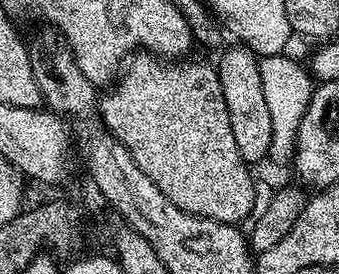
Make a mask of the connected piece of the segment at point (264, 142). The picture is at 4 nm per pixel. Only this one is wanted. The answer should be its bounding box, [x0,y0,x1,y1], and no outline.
[216,45,272,165]

